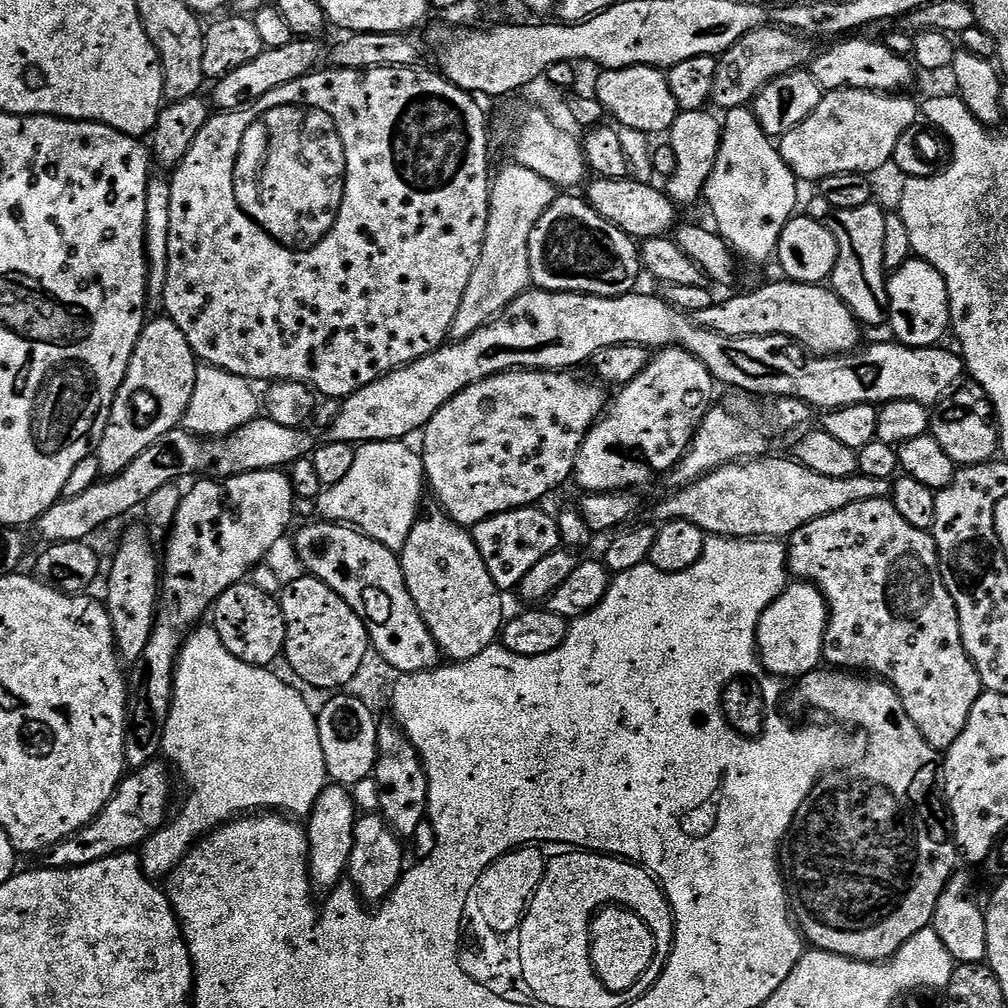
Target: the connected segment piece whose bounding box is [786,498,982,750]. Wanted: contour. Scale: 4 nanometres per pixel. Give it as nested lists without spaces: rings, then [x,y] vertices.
[[[885,498],[854,502],[854,506],[846,506],[842,510],[834,510],[834,514],[826,514],[814,522],[806,522],[806,526],[802,526],[802,530],[787,537],[786,544],[791,575],[801,581],[815,584],[828,604],[830,619],[828,633],[824,639],[824,660],[836,670],[859,670],[861,673],[871,674],[873,677],[885,680],[898,694],[898,698],[902,698],[902,706],[906,706],[906,714],[910,714],[910,722],[914,722],[914,726],[918,726],[922,738],[926,738],[926,742],[930,742],[930,746],[934,746],[937,750],[946,750],[950,746],[954,746],[954,742],[958,742],[958,734],[962,734],[962,730],[966,730],[970,710],[974,710],[974,702],[978,702],[978,698],[982,695],[982,685],[974,662],[966,654],[966,646],[962,646],[958,610],[954,606],[954,598],[950,598],[950,590],[946,590],[946,586],[942,582],[940,559],[931,535],[910,526],[910,522],[906,522],[906,518],[902,518],[902,514],[898,514],[891,499]]]

